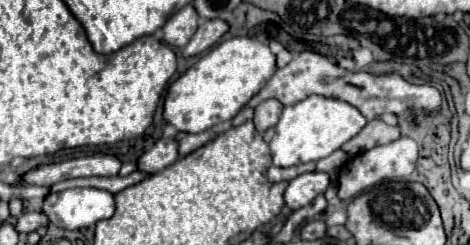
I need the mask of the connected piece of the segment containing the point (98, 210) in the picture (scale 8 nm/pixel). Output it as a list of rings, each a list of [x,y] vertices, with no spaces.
[[[67,189],[49,193],[43,203],[43,213],[61,229],[83,229],[101,219],[109,219],[115,211],[113,195],[103,189]]]

